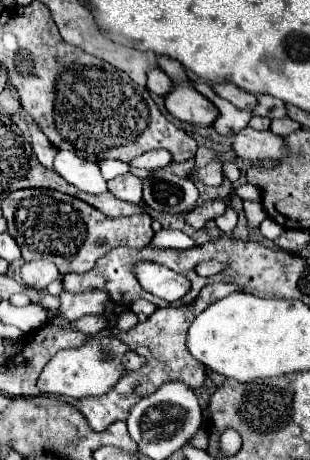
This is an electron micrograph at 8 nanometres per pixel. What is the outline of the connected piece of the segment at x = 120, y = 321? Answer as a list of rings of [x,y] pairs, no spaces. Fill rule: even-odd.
[[[132,311],[126,312],[124,314],[116,314],[117,317],[117,327],[120,330],[130,330],[138,324],[138,317]]]

